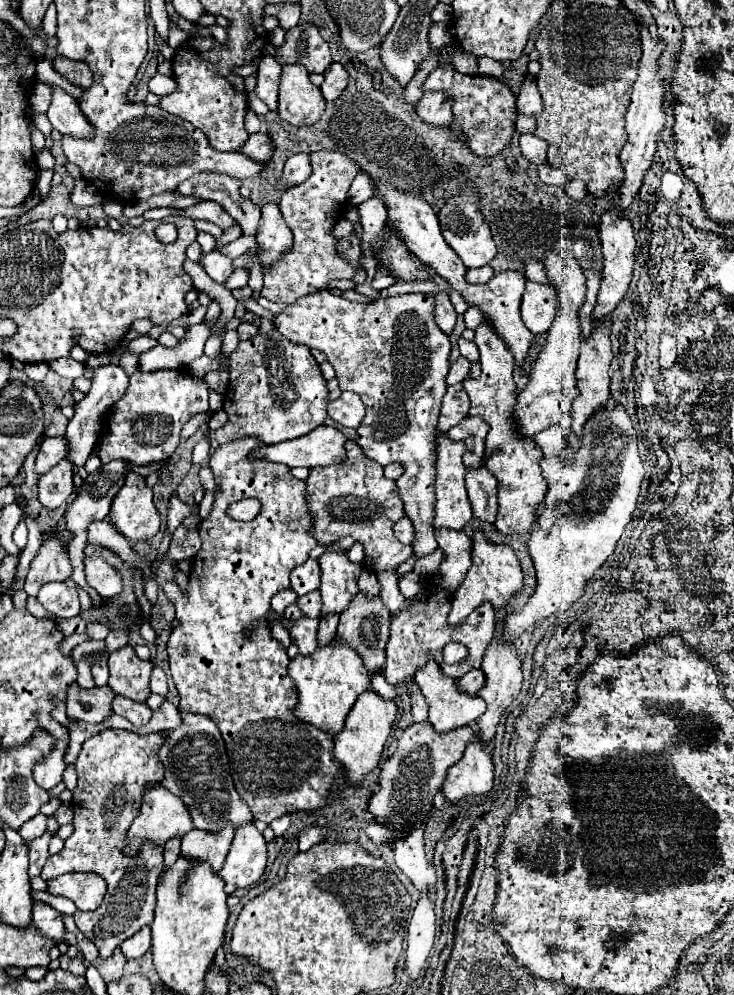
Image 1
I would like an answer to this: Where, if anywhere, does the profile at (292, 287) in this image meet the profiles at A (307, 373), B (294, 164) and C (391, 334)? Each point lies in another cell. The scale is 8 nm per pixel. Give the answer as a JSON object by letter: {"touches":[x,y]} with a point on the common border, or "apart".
{"A":"apart","B":{"touches":[308,177]},"C":{"touches":[306,295]}}

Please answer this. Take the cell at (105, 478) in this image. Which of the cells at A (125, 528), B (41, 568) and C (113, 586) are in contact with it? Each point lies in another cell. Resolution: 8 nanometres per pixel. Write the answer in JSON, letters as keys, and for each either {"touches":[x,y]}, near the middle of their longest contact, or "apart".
{"A":{"touches":[121,487]},"B":{"touches":[70,562]},"C":{"touches":[88,583]}}

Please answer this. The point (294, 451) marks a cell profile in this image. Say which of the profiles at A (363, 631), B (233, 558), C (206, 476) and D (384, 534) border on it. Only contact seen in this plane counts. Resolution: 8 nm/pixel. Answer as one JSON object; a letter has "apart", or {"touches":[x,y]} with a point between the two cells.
{"A":"apart","B":{"touches":[266,459]},"C":"apart","D":{"touches":[334,463]}}

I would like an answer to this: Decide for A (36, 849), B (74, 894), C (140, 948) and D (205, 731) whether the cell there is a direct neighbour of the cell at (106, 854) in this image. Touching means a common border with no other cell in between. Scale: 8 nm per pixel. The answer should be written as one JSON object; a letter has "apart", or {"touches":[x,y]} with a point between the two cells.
{"A":{"touches":[43,864]},"B":{"touches":[86,872]},"C":{"touches":[133,934]},"D":{"touches":[159,758]}}

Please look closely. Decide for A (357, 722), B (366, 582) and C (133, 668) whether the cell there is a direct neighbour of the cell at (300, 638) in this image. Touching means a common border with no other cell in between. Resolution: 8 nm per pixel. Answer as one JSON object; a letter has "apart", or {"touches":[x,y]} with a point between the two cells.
{"A":"apart","B":"apart","C":"apart"}

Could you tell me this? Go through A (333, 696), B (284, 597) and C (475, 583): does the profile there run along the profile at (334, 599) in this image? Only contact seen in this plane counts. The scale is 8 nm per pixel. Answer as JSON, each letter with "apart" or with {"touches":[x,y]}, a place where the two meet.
{"A":"apart","B":"apart","C":"apart"}

